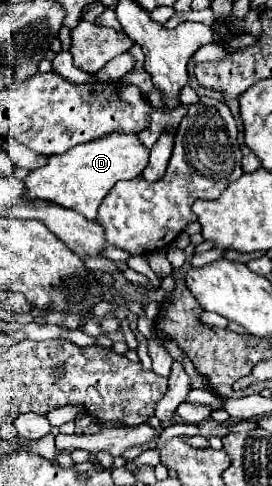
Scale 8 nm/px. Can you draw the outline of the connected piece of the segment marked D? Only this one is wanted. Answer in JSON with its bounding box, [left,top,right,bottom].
[25,133,149,219]

